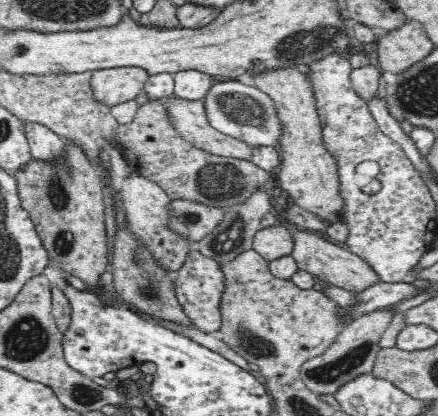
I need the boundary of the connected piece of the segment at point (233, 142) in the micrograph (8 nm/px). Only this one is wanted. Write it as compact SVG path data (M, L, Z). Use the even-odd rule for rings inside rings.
M174 93L163 97L163 99L155 99L163 106L165 106L165 112L167 112L167 118L169 118L169 124L175 128L177 134L183 139L191 142L195 147L207 153L218 155L226 158L235 158L237 160L244 159L249 160L251 157L251 145L217 131L211 127L207 116L205 115L205 104L202 101L191 101L190 99L181 99Z

